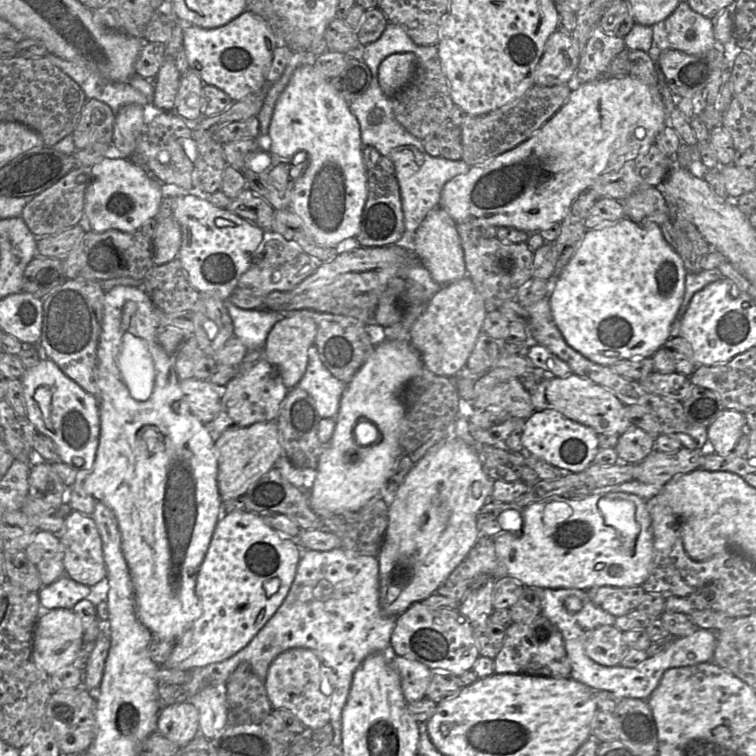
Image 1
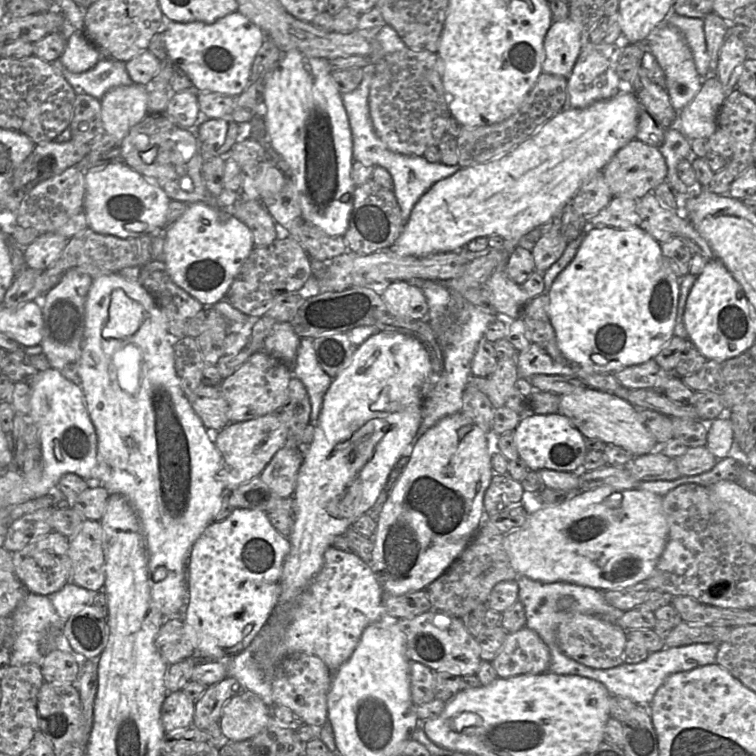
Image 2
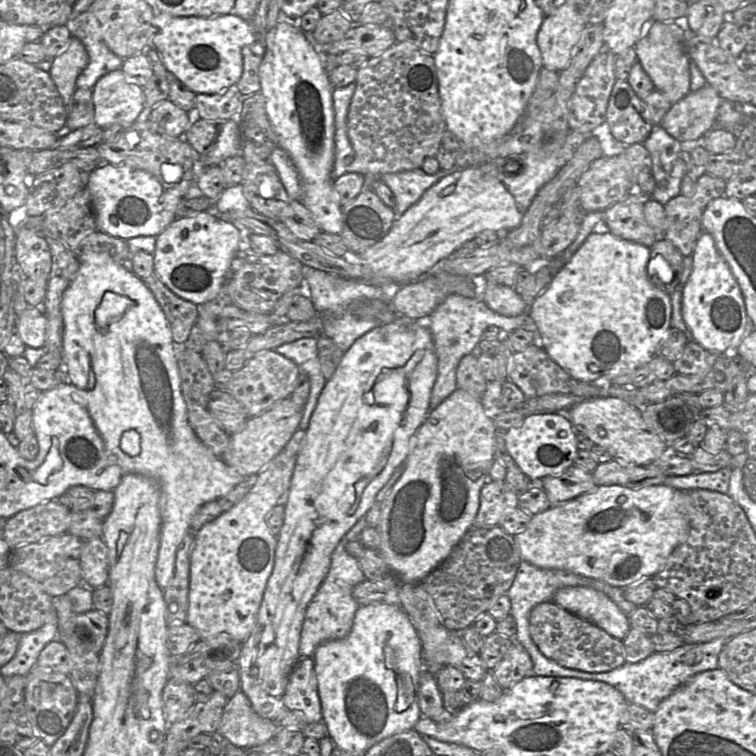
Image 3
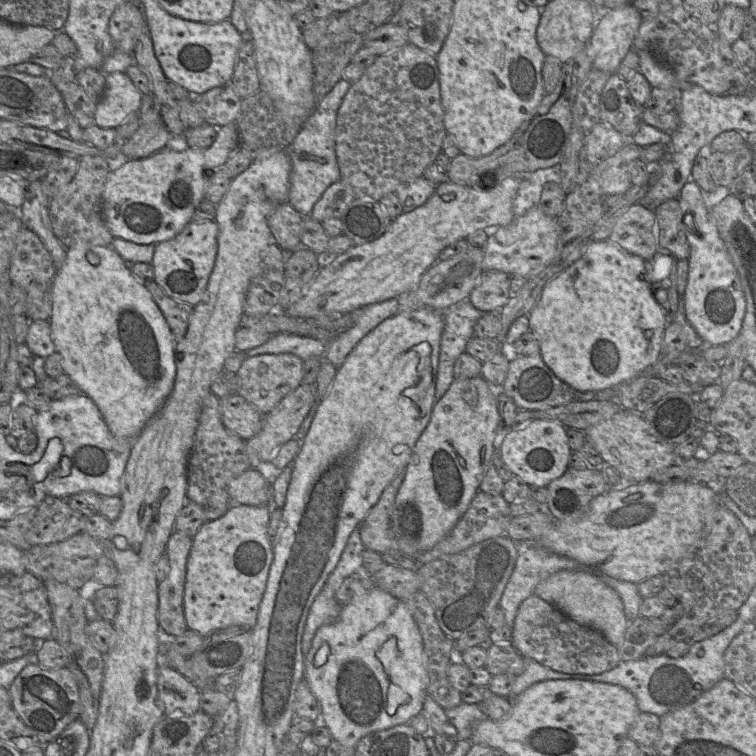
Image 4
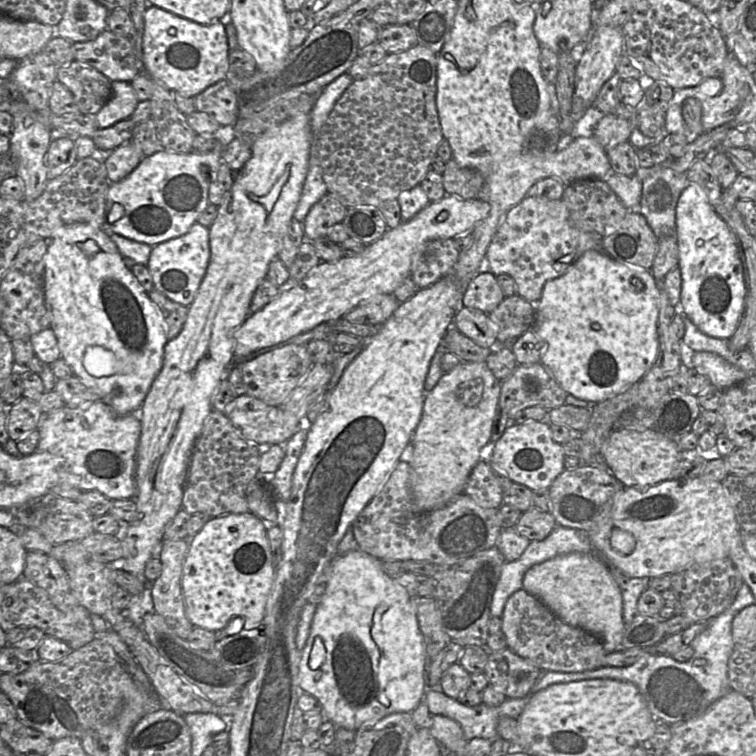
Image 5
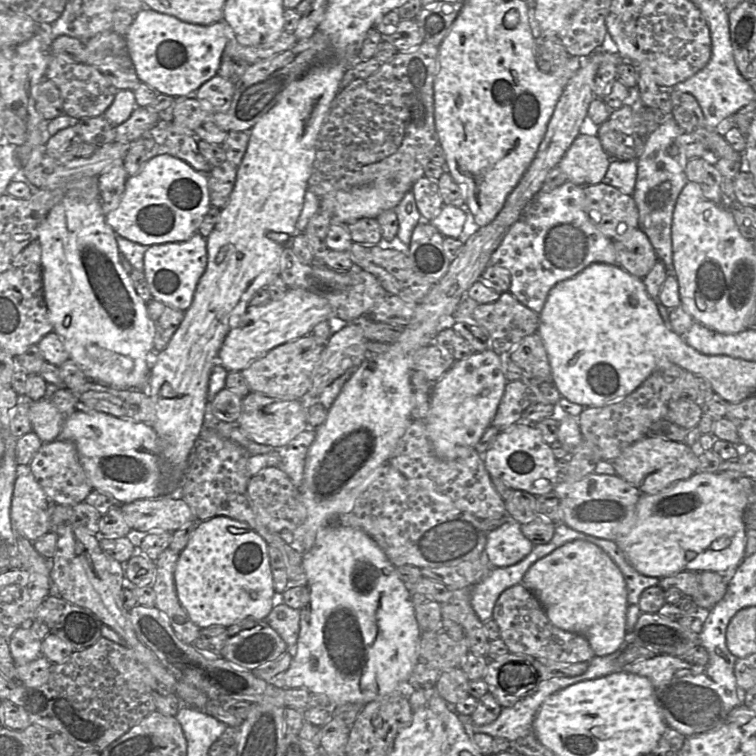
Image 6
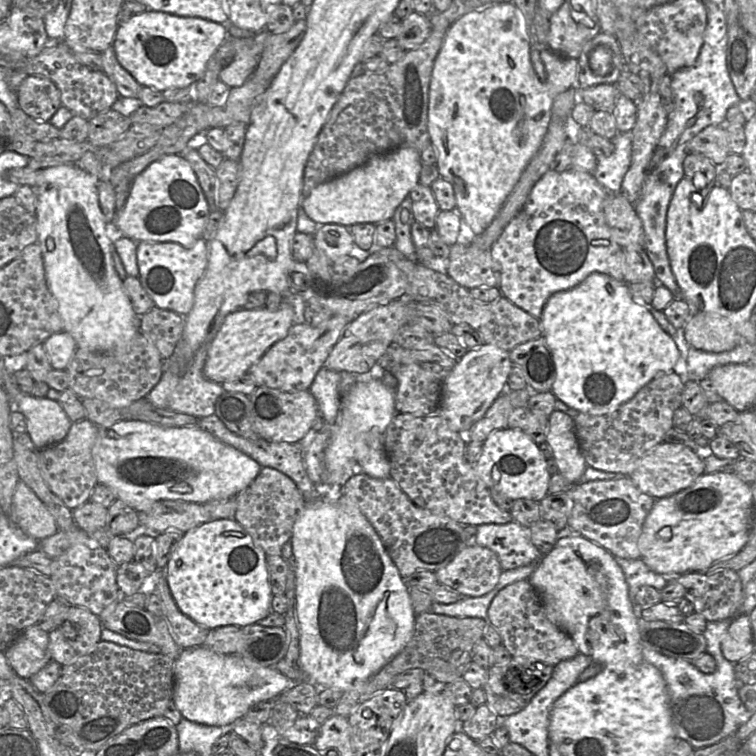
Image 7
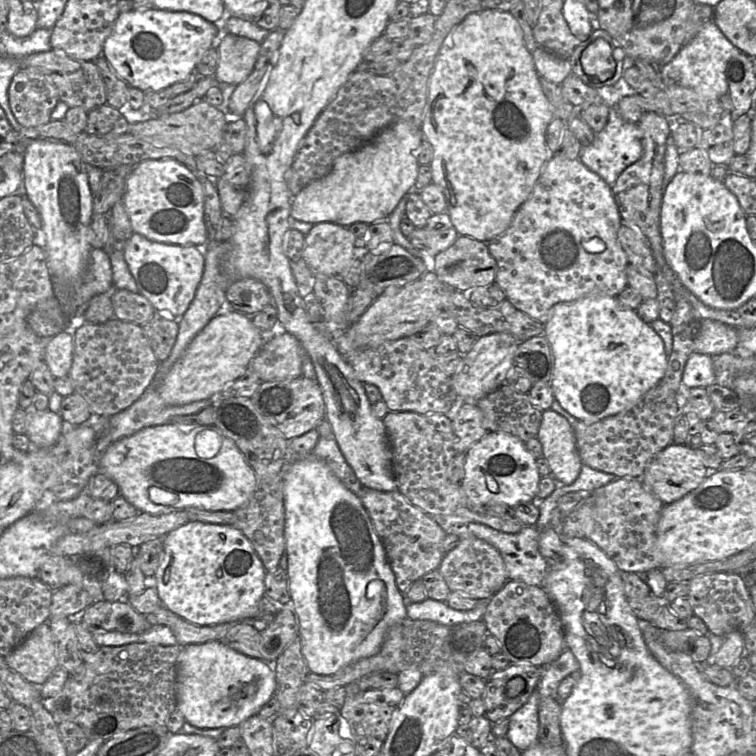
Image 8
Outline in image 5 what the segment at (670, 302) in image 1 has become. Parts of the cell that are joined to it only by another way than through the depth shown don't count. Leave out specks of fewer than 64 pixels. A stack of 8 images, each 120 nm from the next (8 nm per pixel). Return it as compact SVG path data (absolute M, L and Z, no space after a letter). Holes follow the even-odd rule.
M601 249L587 250L563 275L545 283L540 300L534 304L535 321L533 329L543 343L541 364L568 394L582 400L601 402L626 391L632 385L639 382L656 361L659 349L658 318L660 293L661 282L654 278L650 269L645 269L640 266L629 266L617 262Z

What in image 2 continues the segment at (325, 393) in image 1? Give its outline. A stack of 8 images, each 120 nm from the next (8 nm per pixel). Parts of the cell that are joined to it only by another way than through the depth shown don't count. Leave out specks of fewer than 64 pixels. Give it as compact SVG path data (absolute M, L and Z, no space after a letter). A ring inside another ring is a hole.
M301 338L294 363L289 366L293 377L305 386L311 402L310 423L316 426L316 420L323 404L323 398L329 389L331 378L319 365L314 349L313 338Z

